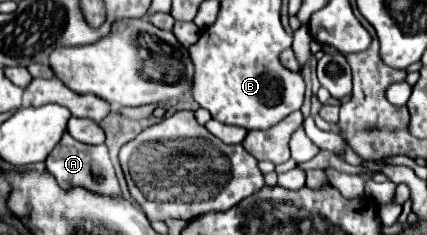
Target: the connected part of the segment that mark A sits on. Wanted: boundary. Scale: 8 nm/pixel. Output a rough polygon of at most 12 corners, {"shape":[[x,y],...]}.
{"shape":[[68,133],[46,157],[62,189],[120,195],[106,145]]}

